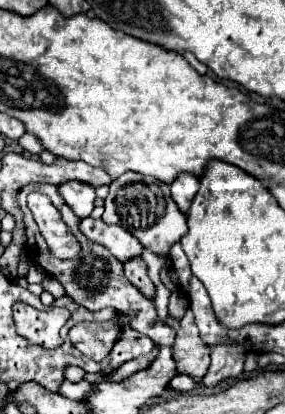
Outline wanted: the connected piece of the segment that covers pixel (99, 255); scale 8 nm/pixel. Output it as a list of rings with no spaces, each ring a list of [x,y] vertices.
[[[37,184],[23,186],[23,190],[19,190],[19,194],[17,194],[17,198],[19,198],[19,208],[23,210],[25,232],[27,232],[27,252],[31,254],[31,258],[33,258],[43,270],[47,270],[47,274],[51,274],[53,278],[57,278],[57,280],[63,284],[67,296],[71,296],[77,304],[85,306],[87,310],[101,310],[101,308],[105,308],[105,306],[113,306],[115,310],[119,310],[119,312],[123,312],[123,314],[129,316],[133,330],[137,330],[137,332],[143,334],[143,336],[153,338],[159,346],[173,346],[175,330],[169,328],[169,326],[165,326],[165,324],[161,324],[161,320],[159,320],[159,316],[157,316],[157,312],[155,312],[155,306],[153,306],[147,298],[143,298],[143,294],[123,276],[123,264],[121,264],[115,256],[111,256],[111,252],[109,252],[105,246],[87,240],[87,238],[79,232],[79,228],[77,228],[77,220],[79,220],[79,218],[73,214],[73,210],[71,210],[67,204],[55,204],[55,206],[57,206],[59,212],[61,212],[61,218],[63,218],[63,220],[69,224],[69,228],[73,230],[73,236],[75,236],[75,238],[81,242],[81,246],[83,246],[83,250],[81,250],[81,262],[79,262],[79,260],[59,260],[59,258],[55,258],[55,256],[49,252],[49,248],[47,248],[43,236],[39,234],[37,224],[35,224],[35,220],[33,220],[29,208],[27,208],[27,200],[25,200],[25,198],[27,198],[27,192],[37,190],[37,188],[39,188]]]

